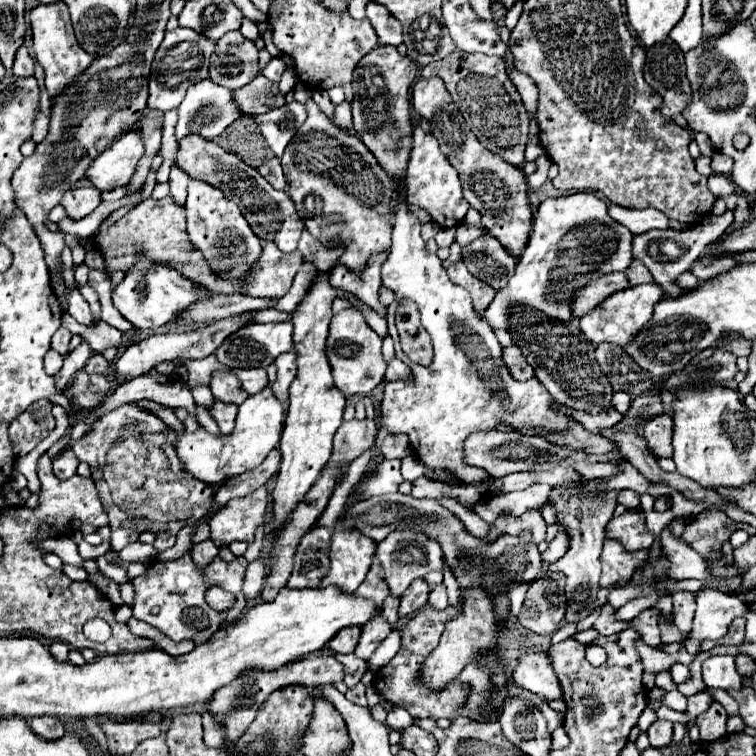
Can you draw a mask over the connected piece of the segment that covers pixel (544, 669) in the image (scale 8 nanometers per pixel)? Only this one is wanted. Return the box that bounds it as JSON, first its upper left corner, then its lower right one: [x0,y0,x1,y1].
[512,648,562,699]

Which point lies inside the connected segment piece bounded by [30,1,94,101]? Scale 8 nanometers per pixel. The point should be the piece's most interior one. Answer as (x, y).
(56, 48)

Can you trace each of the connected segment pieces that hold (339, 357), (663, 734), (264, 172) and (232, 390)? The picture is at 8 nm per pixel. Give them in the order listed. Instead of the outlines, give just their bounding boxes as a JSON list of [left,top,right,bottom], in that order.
[[326,307,386,395],[648,721,672,749],[258,157,286,189],[210,373,248,405]]

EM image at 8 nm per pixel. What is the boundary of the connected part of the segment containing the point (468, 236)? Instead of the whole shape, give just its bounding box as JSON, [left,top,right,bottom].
[456,225,482,247]

